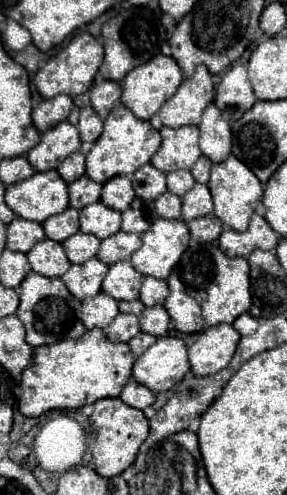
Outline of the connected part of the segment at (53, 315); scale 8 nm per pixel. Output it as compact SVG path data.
M30 272L20 284L20 306L16 310L18 318L26 326L26 342L30 346L54 344L66 338L78 338L84 334L86 326L82 324L82 302L70 294L62 278L48 278L38 272Z

